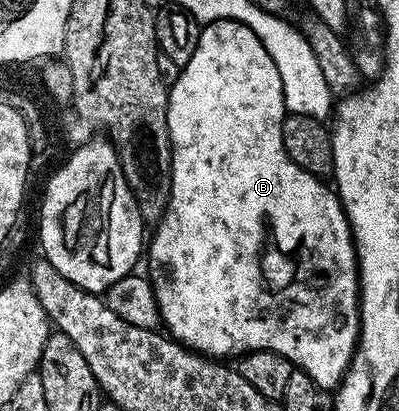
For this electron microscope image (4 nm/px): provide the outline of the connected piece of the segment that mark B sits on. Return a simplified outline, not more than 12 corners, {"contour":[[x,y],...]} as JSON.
{"contour":[[216,19],[167,93],[145,251],[166,334],[335,389],[343,202],[281,141],[281,73]]}

